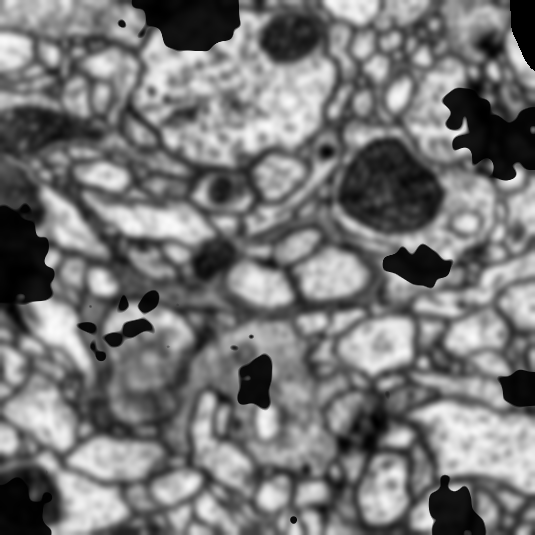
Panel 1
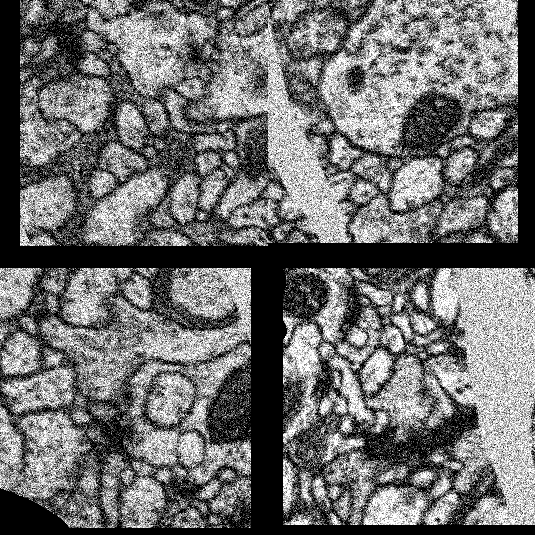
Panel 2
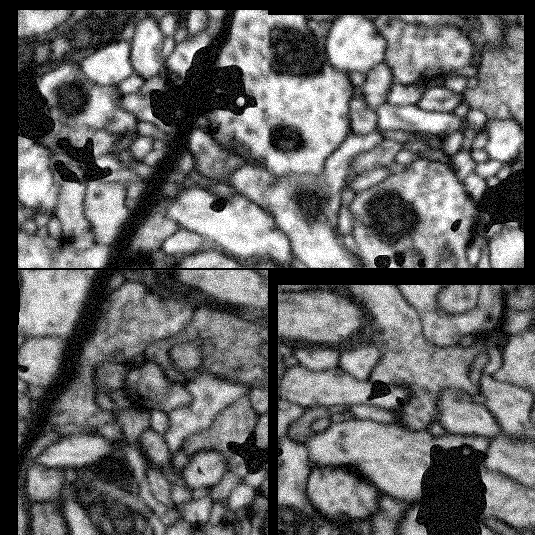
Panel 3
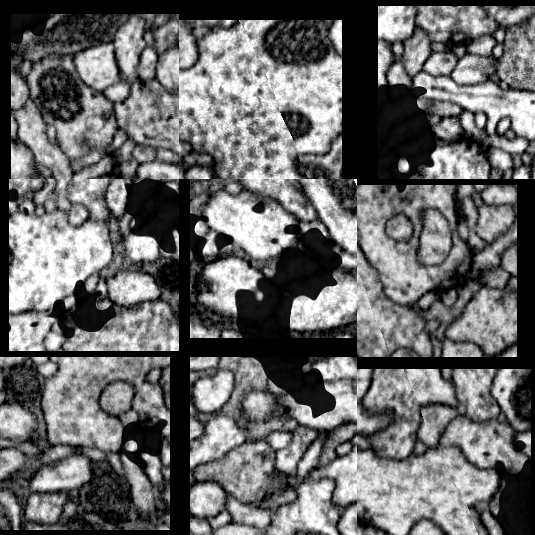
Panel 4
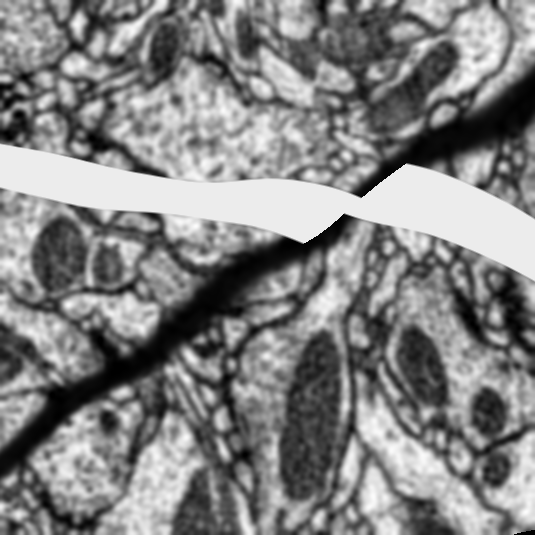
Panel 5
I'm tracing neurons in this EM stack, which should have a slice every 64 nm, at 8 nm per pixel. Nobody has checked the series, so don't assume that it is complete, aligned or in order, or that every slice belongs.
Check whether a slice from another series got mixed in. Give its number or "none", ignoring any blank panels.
5

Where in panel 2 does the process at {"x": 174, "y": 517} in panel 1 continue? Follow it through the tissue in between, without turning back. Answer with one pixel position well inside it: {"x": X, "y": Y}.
{"x": 421, "y": 323}

